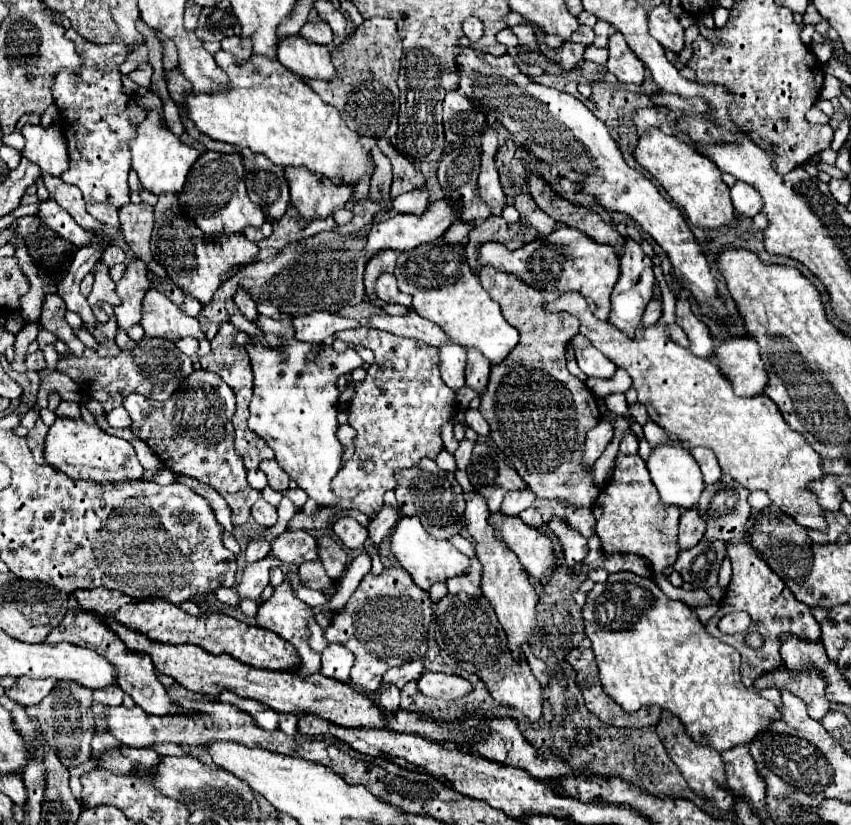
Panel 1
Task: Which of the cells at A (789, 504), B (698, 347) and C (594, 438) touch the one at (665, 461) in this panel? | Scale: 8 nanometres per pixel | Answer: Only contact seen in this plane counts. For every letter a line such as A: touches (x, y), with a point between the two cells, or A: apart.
A: touches (679, 442)
B: apart
C: apart

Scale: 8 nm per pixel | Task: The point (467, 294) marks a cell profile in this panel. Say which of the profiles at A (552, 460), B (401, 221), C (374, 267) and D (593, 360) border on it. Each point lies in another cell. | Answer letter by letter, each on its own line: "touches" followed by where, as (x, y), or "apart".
A: touches (504, 319)
B: touches (420, 245)
C: touches (396, 262)
D: apart

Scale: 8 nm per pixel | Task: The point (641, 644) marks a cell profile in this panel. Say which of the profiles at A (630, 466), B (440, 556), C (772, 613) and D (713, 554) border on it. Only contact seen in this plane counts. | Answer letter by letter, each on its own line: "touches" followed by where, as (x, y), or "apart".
A: touches (671, 597)
B: apart
C: touches (737, 652)
D: apart

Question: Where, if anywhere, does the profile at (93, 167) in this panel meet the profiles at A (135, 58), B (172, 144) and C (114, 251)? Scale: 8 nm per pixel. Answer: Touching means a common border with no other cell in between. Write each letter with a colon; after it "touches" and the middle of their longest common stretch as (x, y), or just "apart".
A: touches (122, 63)
B: touches (133, 137)
C: apart

